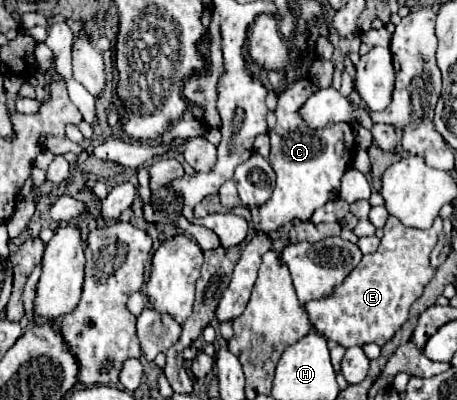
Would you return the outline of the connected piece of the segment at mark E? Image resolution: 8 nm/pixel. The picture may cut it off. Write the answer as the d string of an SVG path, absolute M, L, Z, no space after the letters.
M389 216L377 252L363 256L363 260L343 280L343 284L335 286L333 294L303 304L311 328L327 340L341 344L343 348L363 346L369 342L383 346L389 342L393 334L405 324L411 304L423 294L423 288L435 274L429 264L429 254L437 244L441 228L441 218L435 218L429 230L415 230Z

